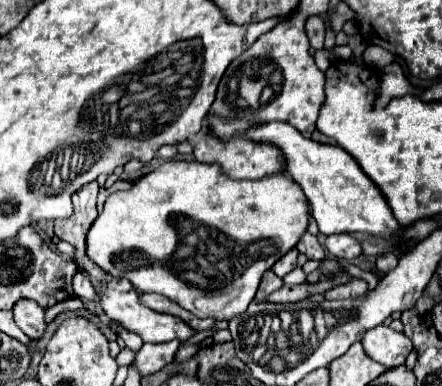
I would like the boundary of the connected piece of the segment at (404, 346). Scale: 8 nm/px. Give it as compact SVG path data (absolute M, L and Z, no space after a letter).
M384 324L372 328L364 334L362 346L372 360L384 364L386 368L402 366L414 348L412 340L406 334L396 332Z

